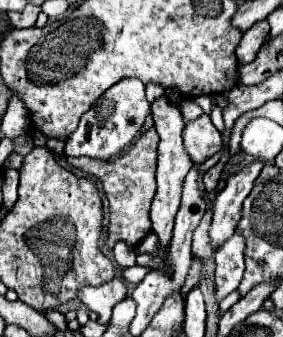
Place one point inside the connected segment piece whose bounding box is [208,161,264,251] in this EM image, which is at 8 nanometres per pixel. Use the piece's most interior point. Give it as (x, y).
(227, 211)

